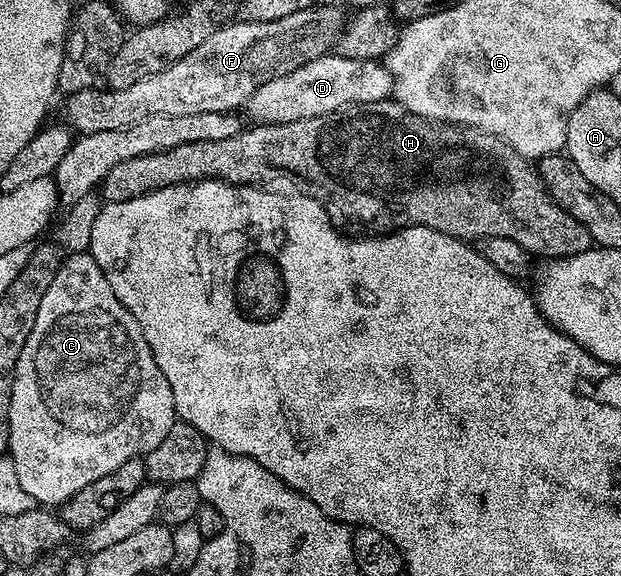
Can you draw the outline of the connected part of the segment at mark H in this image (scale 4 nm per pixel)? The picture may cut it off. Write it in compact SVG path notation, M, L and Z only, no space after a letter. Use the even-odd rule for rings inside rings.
M395 99L362 103L361 105L347 105L338 111L330 111L326 115L318 115L310 119L298 119L294 123L278 123L277 125L256 123L251 127L253 129L241 128L240 133L230 139L214 139L202 143L182 143L182 147L170 147L170 151L147 153L146 155L138 155L134 159L125 159L122 163L114 163L114 167L110 167L110 171L106 171L104 180L98 186L99 196L105 202L122 203L126 199L134 199L144 193L158 191L162 187L190 185L194 181L203 181L205 179L225 181L227 185L259 186L261 183L267 182L264 180L267 179L268 172L271 169L277 169L293 185L291 188L299 196L313 197L326 211L326 215L332 220L332 224L340 231L348 231L344 229L350 228L351 225L365 225L368 228L365 230L376 235L383 235L395 229L405 229L408 225L417 225L418 227L430 227L434 231L442 231L442 235L459 237L461 241L469 243L479 242L481 237L514 239L514 243L518 243L518 247L524 250L525 253L529 255L537 253L540 259L569 257L593 248L590 231L586 231L586 227L582 223L578 223L578 219L574 219L574 215L570 215L561 205L557 205L553 201L547 189L544 188L544 182L540 180L539 172L534 168L533 162L509 147L504 142L503 137L496 137L492 133L482 133L459 125L446 125L435 121L427 121L425 117L414 115L409 109L402 107L399 101Z

